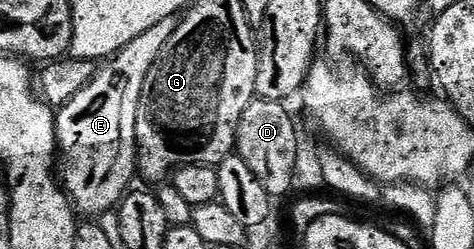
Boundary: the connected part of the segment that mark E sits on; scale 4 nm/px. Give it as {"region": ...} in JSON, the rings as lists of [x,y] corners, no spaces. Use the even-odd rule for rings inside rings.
{"region":[[[170,16],[165,22],[157,22],[157,26],[145,30],[145,34],[133,38],[129,46],[110,57],[91,81],[58,109],[55,117],[59,143],[57,172],[64,192],[72,205],[82,215],[83,212],[87,215],[84,217],[99,218],[111,207],[112,211],[132,187],[131,179],[136,179],[139,163],[137,110],[141,90],[145,78],[149,78],[149,70],[153,70],[153,62],[157,62],[165,42],[173,38],[173,30],[177,30],[178,25],[179,20]]]}

